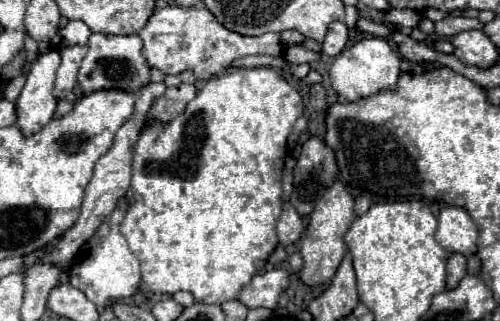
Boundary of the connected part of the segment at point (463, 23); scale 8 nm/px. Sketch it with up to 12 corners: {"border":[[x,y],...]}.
{"border":[[446,16],[436,34],[450,38],[464,30],[482,30],[478,18]]}

